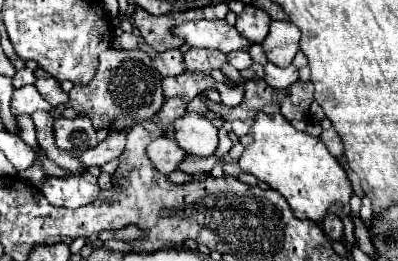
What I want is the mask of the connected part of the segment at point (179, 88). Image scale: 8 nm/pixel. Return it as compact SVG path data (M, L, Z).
M186 71L178 77L162 79L162 89L166 99L184 97L186 101L192 101L196 95L210 88L215 88L215 80L210 75L200 75L200 71Z

